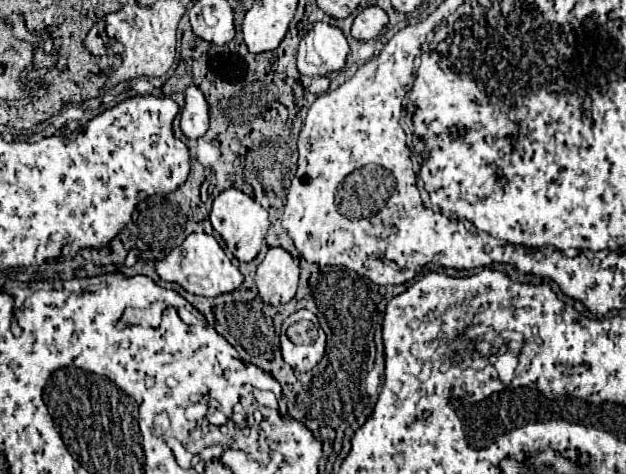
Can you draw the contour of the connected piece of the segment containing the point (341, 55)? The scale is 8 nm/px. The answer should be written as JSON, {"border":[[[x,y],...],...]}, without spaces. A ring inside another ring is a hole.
{"border":[[[316,23],[300,41],[298,71],[308,77],[322,77],[340,71],[346,63],[348,41],[338,27]]]}

